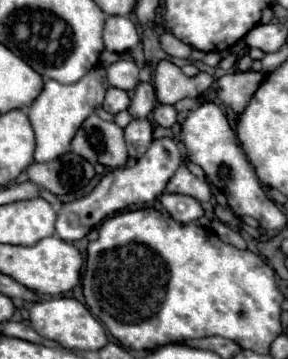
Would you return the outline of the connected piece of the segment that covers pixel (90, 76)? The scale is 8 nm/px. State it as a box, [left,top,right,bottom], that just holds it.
[28,66,106,162]

